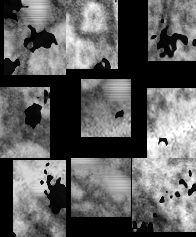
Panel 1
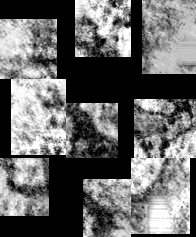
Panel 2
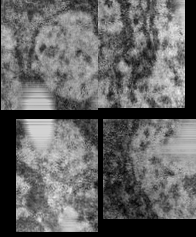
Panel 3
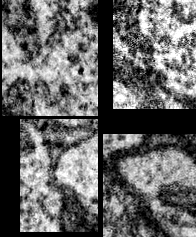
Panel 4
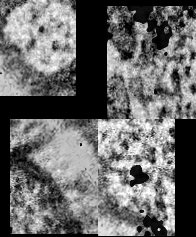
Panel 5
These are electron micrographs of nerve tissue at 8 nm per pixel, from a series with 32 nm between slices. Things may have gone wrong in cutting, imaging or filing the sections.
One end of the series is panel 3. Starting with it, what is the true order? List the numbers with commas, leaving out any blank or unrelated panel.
3, 2, 1, 5, 4

